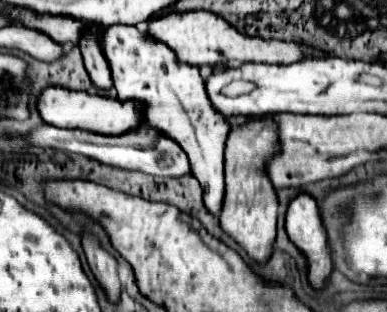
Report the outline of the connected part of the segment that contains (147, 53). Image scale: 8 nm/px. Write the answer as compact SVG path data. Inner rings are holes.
M109 25L99 33L99 45L109 61L113 73L113 85L121 101L137 99L149 105L147 123L161 133L169 133L181 149L189 155L193 175L203 187L203 201L211 215L217 215L223 207L225 177L223 177L223 149L229 135L229 123L209 105L205 97L205 81L199 67L179 63L173 49L165 43L141 33L133 25Z

